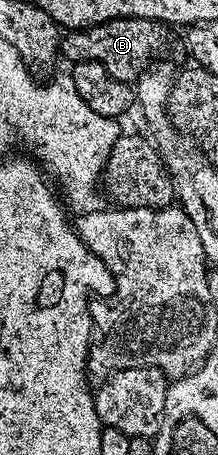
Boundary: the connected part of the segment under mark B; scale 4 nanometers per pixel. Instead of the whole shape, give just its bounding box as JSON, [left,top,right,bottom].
[60,18,171,82]

